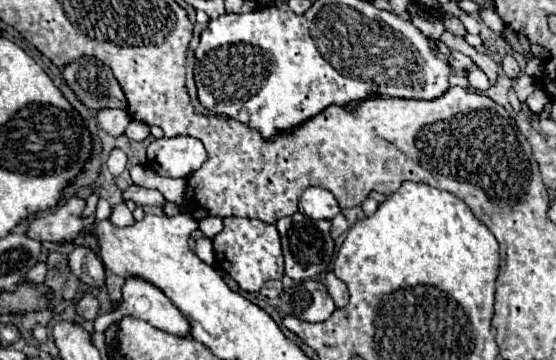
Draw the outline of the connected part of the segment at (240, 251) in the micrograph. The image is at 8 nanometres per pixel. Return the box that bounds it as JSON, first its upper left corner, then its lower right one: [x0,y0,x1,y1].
[212,218,283,292]

